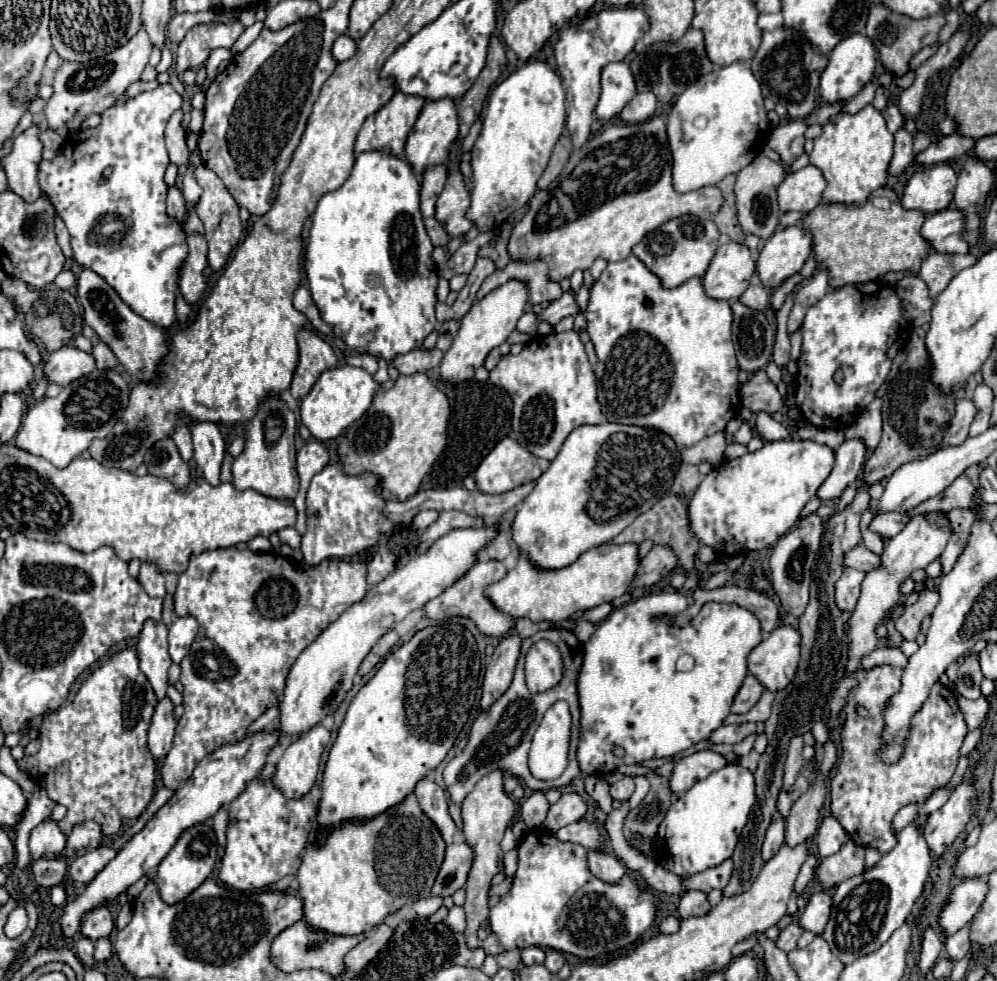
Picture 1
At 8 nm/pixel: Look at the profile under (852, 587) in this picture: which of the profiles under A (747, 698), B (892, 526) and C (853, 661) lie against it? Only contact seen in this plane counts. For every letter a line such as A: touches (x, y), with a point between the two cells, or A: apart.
A: apart
B: apart
C: touches (859, 592)

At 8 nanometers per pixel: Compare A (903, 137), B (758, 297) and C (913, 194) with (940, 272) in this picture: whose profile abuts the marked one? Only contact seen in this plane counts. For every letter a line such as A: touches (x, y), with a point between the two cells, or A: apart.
A: apart
B: apart
C: apart

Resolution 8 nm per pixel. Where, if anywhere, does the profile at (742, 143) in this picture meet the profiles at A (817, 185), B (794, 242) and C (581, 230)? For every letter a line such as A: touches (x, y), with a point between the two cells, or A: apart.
A: apart
B: apart
C: touches (671, 166)

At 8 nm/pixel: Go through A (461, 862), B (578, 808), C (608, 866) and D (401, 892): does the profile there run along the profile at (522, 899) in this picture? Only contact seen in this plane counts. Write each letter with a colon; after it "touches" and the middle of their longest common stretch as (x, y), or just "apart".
A: apart
B: touches (547, 831)
C: touches (596, 876)
D: apart

